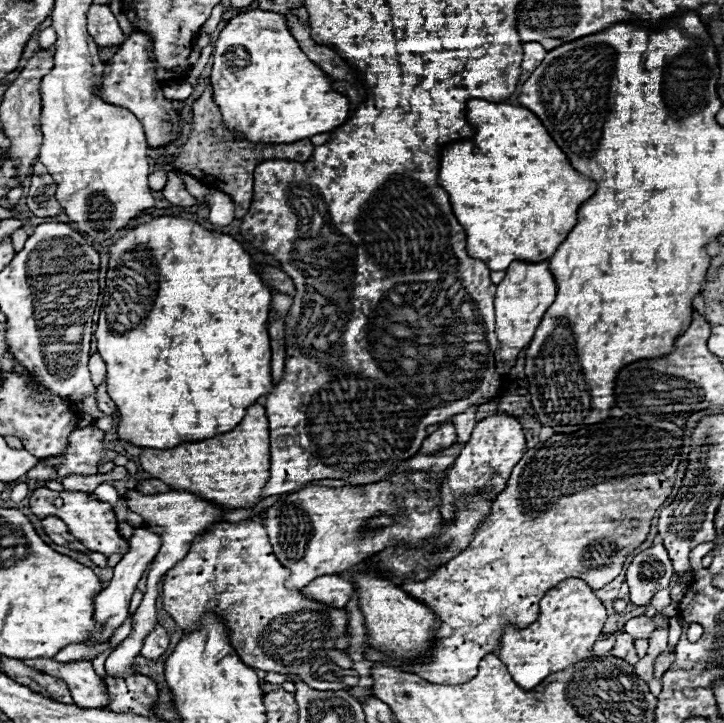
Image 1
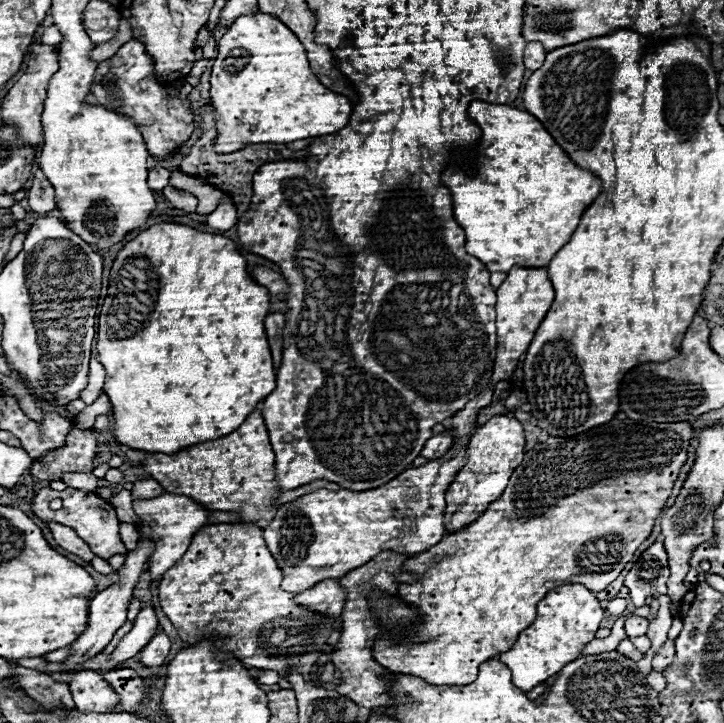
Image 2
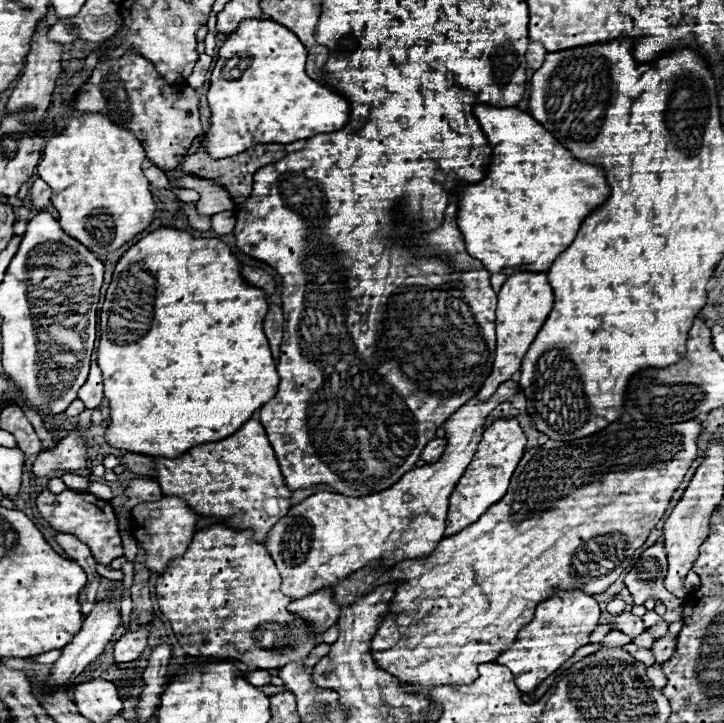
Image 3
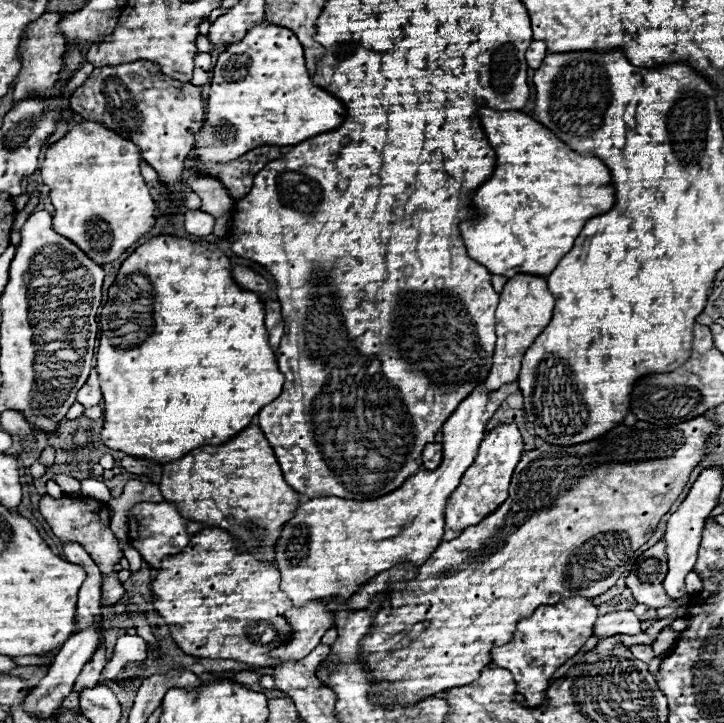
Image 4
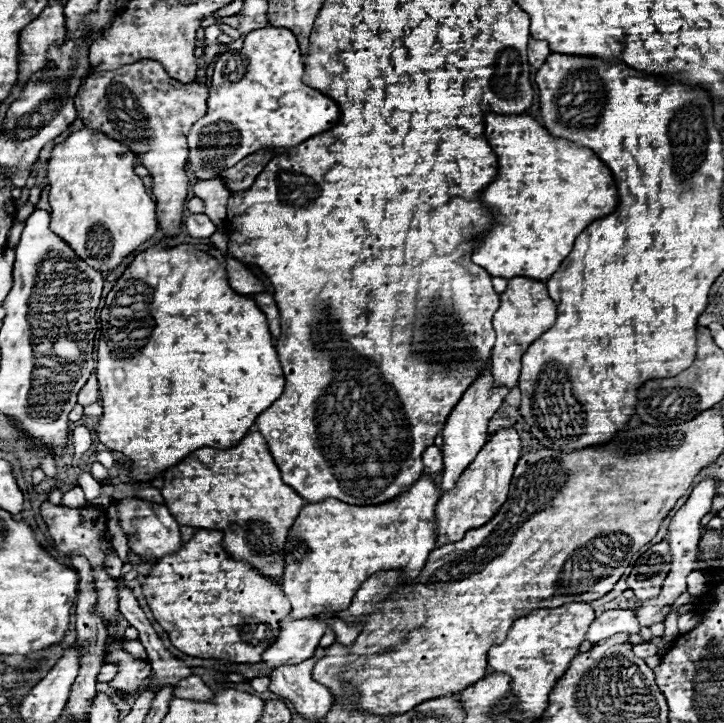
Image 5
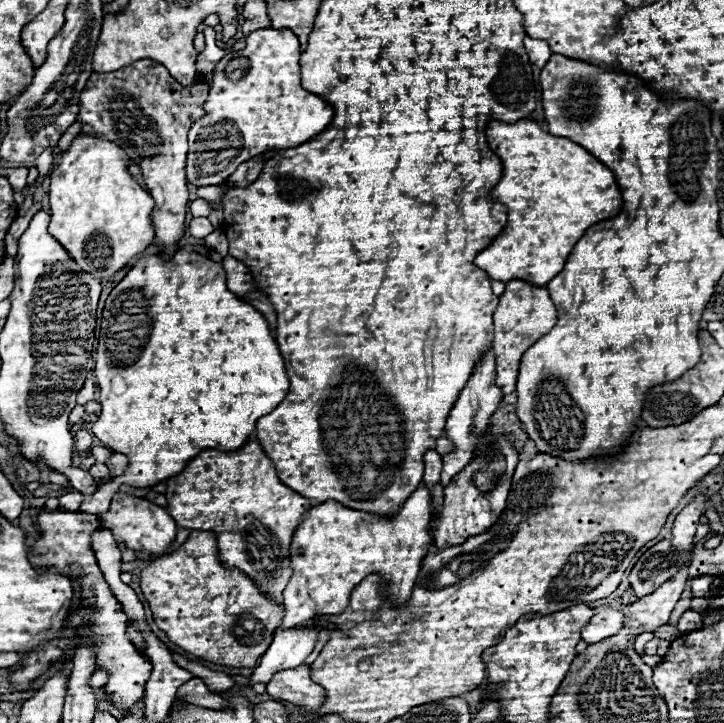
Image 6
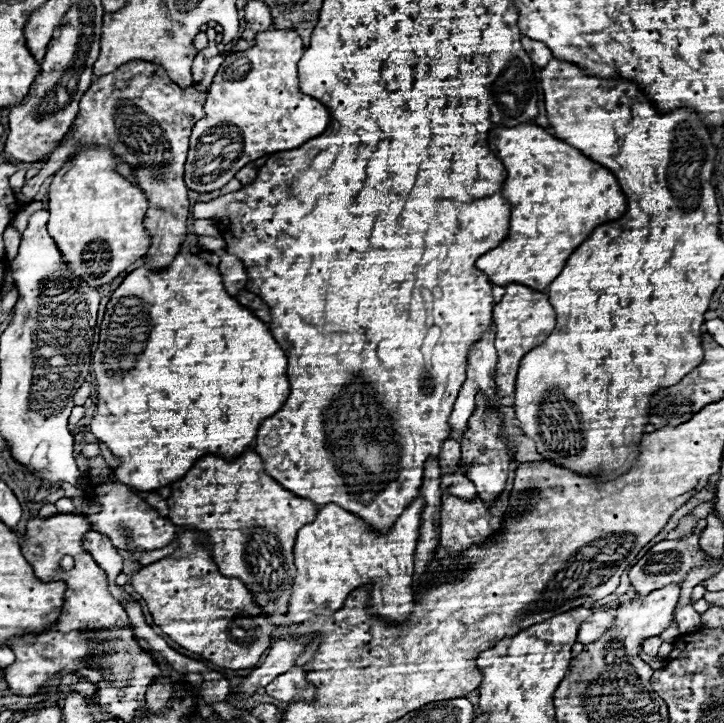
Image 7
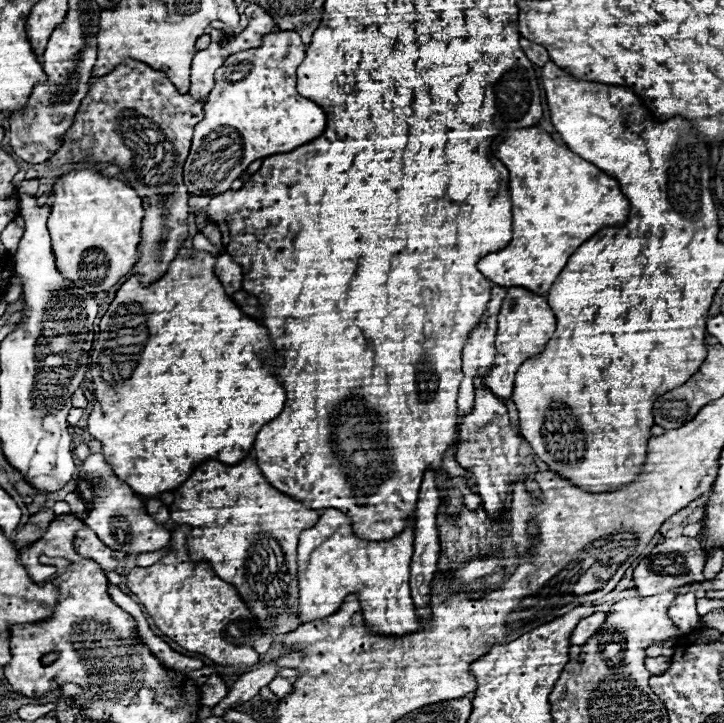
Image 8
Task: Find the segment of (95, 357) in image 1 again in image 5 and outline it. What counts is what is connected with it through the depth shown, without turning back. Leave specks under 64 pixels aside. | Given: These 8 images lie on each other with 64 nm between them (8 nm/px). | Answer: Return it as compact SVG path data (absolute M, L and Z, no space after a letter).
M96 374L90 376L90 380L84 384L84 388L78 392L78 404L80 406L90 406L94 402L98 402L100 392L98 392L98 382L96 382Z

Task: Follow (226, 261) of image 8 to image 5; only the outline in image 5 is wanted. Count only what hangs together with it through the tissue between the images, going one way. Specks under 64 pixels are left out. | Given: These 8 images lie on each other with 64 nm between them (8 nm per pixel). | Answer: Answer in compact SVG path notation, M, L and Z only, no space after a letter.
M228 258L228 280L230 280L230 286L240 292L240 294L258 294L258 292L264 292L266 286L260 278L256 278L252 272L248 272L248 268L234 260L234 258Z

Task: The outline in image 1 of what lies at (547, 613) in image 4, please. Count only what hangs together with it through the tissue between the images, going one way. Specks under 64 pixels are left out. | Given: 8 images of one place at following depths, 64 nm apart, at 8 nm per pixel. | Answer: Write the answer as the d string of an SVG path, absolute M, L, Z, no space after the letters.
M580 578L562 580L540 600L538 620L526 628L506 628L502 636L502 648L498 650L500 660L508 666L514 682L522 688L534 688L546 676L562 672L564 668L592 658L592 646L602 636L602 626L608 614L604 604L596 598L594 590Z

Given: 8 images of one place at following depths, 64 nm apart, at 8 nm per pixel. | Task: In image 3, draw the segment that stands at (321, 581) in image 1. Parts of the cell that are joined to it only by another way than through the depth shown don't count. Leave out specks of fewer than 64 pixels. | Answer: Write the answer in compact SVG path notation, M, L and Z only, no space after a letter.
M324 588L320 592L302 596L300 600L292 600L288 608L290 612L308 620L316 632L326 632L340 616L340 606L332 600L332 596L332 588Z

